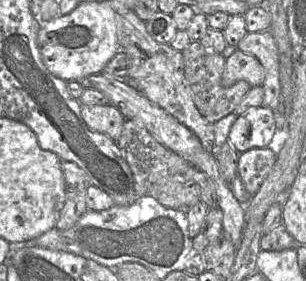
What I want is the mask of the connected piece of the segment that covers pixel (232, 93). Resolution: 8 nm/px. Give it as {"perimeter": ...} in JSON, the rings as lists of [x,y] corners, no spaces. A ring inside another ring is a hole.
{"perimeter":[[[192,41],[182,51],[184,59],[185,77],[192,90],[194,103],[200,114],[210,123],[215,124],[220,119],[234,112],[244,96],[252,88],[244,80],[240,80],[230,87],[221,84],[221,77],[224,72],[226,58],[222,54],[212,53],[206,50],[200,41]]]}

